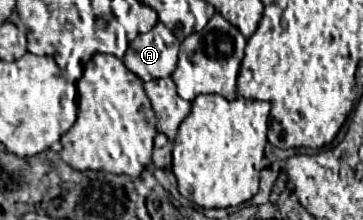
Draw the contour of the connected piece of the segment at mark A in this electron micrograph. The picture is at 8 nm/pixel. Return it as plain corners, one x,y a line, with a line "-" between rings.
161,22
153,32
139,34
127,48
123,62
141,80
167,78
177,66
181,42

